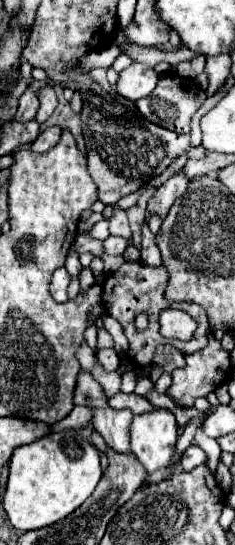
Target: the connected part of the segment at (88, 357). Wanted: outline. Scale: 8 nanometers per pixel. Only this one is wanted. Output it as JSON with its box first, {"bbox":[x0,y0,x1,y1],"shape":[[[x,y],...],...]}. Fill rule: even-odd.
{"bbox":[75,342,95,370],"shape":[[[83,342],[83,344],[77,348],[77,354],[75,354],[75,356],[77,356],[81,368],[85,368],[85,370],[91,370],[91,368],[93,368],[95,354],[93,354],[93,350],[87,346],[87,342]]]}

